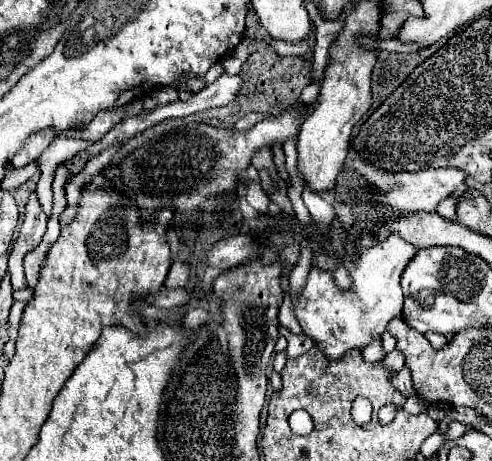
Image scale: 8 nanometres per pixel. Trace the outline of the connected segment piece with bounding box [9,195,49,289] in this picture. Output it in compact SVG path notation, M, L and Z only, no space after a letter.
M29 195L29 201L25 205L23 215L23 227L19 231L19 237L9 253L9 273L11 273L11 285L13 289L25 287L25 275L23 275L23 257L33 247L37 247L45 235L49 215L43 211L37 195Z

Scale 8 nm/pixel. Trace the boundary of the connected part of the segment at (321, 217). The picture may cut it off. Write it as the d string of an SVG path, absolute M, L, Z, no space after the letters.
M303 189L303 203L307 205L311 217L315 223L319 225L329 225L335 219L335 211L333 211L333 195L315 195L309 193L307 189Z

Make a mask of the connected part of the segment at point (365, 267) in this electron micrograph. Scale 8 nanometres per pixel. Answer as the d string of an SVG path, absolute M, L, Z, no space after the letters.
M391 233L375 247L363 249L359 263L345 261L353 277L353 289L347 293L335 289L331 271L311 267L307 283L299 291L299 299L295 303L295 315L303 333L309 335L329 359L341 359L347 349L363 349L371 337L381 335L387 329L391 319L401 317L401 275L417 251L417 247L407 243L397 233Z

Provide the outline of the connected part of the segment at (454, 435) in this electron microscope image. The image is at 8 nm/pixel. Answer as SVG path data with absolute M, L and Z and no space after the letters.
M451 421L451 423L449 423L449 427L447 427L447 431L443 433L443 437L445 437L445 439L455 441L455 439L459 439L467 429L469 429L469 427L467 427L467 425L463 425L463 423L459 423L459 421Z

